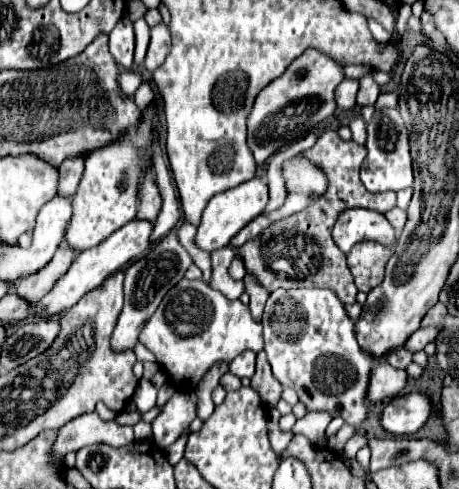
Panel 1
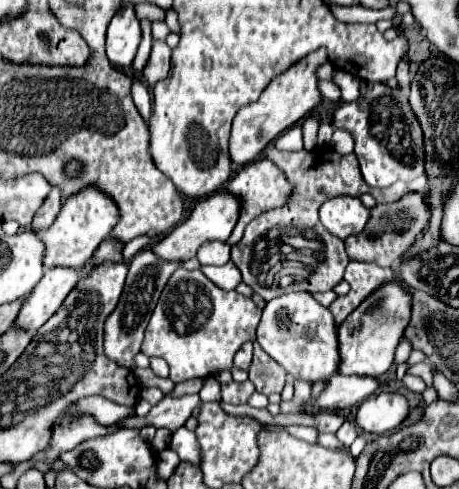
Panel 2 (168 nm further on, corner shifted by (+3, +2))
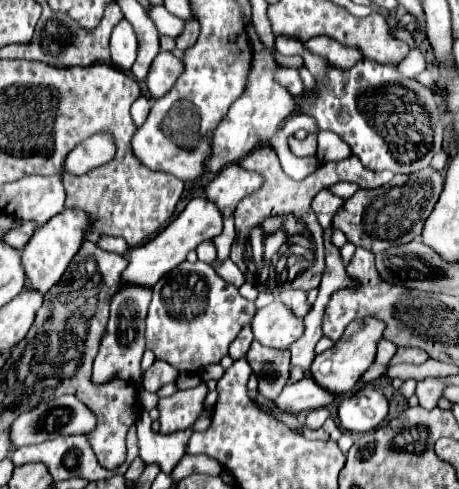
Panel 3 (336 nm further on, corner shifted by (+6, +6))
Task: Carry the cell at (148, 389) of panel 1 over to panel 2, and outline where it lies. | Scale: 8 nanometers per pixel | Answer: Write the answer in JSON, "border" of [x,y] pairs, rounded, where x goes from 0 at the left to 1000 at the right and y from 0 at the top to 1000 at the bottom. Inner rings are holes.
{"border":[[[344,791],[309,793],[305,802],[305,814],[316,818],[327,818],[331,830],[344,826],[353,818],[353,798]]]}

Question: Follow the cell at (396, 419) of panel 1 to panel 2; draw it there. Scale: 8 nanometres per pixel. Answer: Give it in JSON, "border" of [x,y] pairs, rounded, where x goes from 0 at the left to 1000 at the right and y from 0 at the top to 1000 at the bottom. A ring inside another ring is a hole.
{"border":[[[824,802],[776,838],[776,867],[802,888],[841,888],[867,875],[889,851],[889,822],[876,806]]]}

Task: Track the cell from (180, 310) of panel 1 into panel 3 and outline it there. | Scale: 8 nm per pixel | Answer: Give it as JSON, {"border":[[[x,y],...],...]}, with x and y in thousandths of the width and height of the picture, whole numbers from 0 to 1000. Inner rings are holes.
{"border":[[[399,536],[333,585],[316,675],[320,712],[394,761],[434,761],[495,728],[499,703],[534,663],[547,663],[556,638],[556,622],[534,613],[508,581],[473,564],[455,540]]]}

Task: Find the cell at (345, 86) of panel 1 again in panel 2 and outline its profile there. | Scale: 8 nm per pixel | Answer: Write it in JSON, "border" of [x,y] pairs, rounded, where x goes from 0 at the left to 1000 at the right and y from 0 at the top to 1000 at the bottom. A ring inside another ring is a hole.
{"border":[[[702,164],[697,176],[693,176],[693,184],[697,184],[697,192],[702,192],[706,200],[715,200],[719,209],[736,209],[736,204],[741,204],[741,180],[736,180],[732,172],[723,172],[719,164]]]}

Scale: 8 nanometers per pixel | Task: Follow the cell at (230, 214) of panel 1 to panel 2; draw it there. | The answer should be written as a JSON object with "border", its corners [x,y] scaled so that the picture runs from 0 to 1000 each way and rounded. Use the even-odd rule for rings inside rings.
{"border":[[[466,393],[449,405],[436,405],[436,413],[427,413],[418,438],[410,450],[401,450],[397,458],[388,458],[370,479],[362,479],[353,491],[344,491],[331,503],[331,515],[353,528],[353,532],[375,532],[375,536],[405,536],[410,528],[423,528],[431,507],[453,495],[453,491],[497,491],[514,450],[523,438],[523,409],[514,409],[505,397],[497,393]]]}

